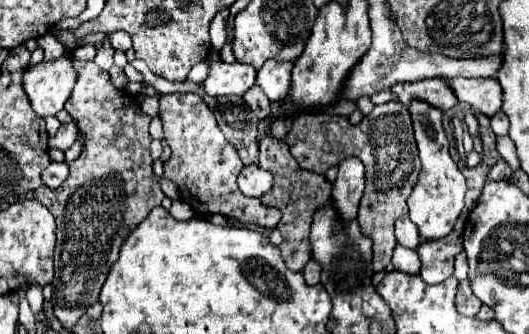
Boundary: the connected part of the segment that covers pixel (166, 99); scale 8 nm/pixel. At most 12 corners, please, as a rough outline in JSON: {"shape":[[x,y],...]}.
{"shape":[[195,92],[161,94],[163,176],[201,216],[275,228]]}

